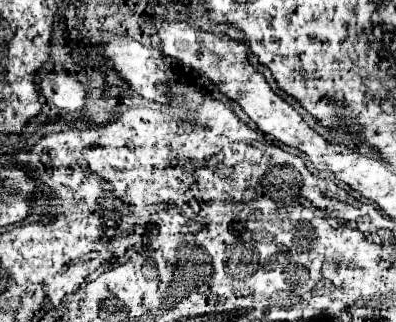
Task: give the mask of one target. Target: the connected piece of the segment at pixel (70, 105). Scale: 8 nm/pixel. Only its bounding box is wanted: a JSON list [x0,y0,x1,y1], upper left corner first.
[39,74,85,112]

